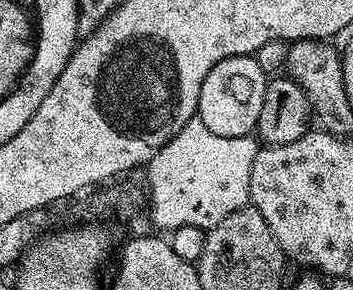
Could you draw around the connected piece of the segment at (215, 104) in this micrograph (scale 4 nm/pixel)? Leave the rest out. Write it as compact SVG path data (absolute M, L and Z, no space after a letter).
M256 55L223 58L223 62L211 66L211 74L203 78L196 116L219 138L248 136L256 129L267 83L267 75L257 59Z

